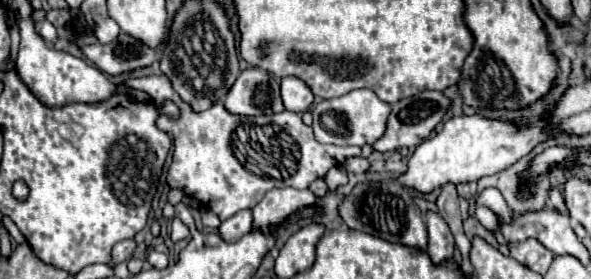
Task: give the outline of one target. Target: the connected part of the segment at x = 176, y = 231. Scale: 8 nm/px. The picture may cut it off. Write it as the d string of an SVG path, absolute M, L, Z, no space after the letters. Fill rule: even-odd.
M175 216L172 220L171 225L171 240L176 243L180 240L189 238L189 236L190 232L187 226L178 218L178 216Z

